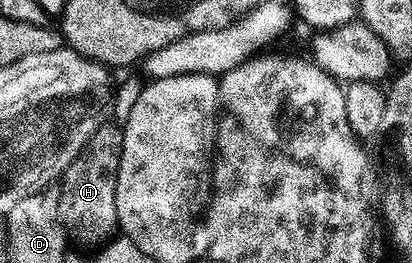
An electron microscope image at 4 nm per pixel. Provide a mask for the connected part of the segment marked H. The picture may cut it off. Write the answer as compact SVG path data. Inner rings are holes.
M101 124L86 140L82 152L64 170L58 179L60 187L60 199L58 200L58 216L60 224L64 227L64 233L72 238L80 246L96 246L107 243L117 233L118 223L112 219L112 209L116 207L116 177L120 167L120 153L122 152L123 129L119 125Z

